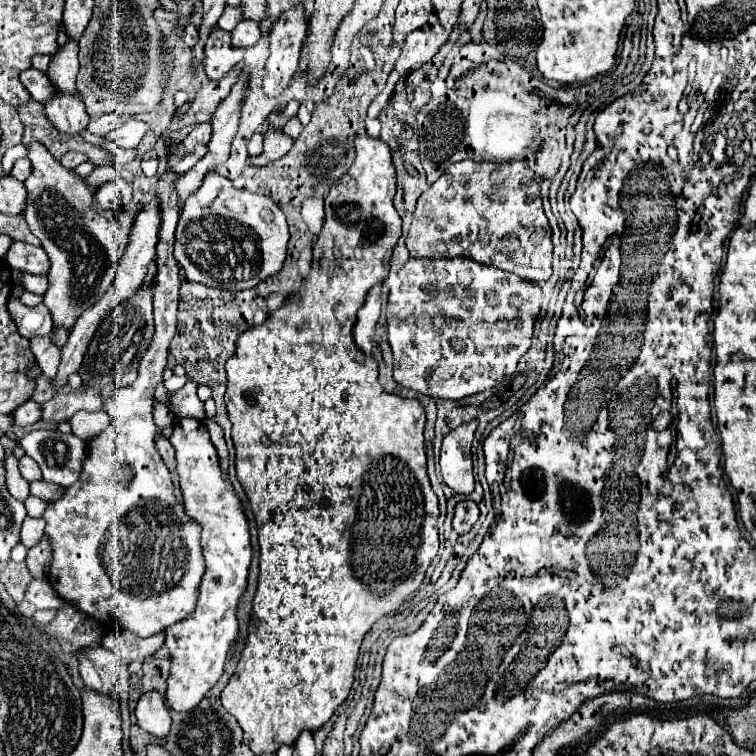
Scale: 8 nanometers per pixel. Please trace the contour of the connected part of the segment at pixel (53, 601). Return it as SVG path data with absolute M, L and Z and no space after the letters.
M33 580L25 592L25 598L37 608L37 610L47 610L47 608L59 608L59 604L63 604L63 600L59 598L59 594L55 594L55 590L51 590L47 580Z

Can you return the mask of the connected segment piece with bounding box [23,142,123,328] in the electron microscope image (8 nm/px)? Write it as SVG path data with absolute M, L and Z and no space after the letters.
M41 142L27 144L27 150L27 158L33 160L33 172L25 182L27 210L23 216L51 262L47 274L49 290L43 296L43 304L51 310L55 326L71 328L81 312L109 290L123 248L111 230L111 220L93 206L93 192L87 184L67 172Z

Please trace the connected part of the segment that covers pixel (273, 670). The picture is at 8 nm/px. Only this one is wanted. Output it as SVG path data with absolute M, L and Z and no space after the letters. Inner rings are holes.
M359 136L355 138L357 156L345 178L337 180L329 196L325 198L325 224L319 240L313 244L313 268L309 272L309 280L299 290L299 302L287 300L275 314L267 318L265 324L253 326L245 330L237 340L237 352L225 364L227 370L227 392L225 404L229 412L229 420L233 424L233 444L237 452L237 478L249 498L251 510L255 514L255 522L259 528L259 584L253 598L253 612L249 620L249 636L241 660L237 664L237 672L231 676L229 684L221 692L223 708L233 714L243 730L243 742L251 748L253 754L275 754L281 746L293 746L301 732L317 732L333 712L347 700L355 662L359 656L359 646L363 636L371 630L371 626L389 614L395 614L401 604L421 586L425 572L431 560L437 556L439 538L437 538L437 496L431 490L427 478L427 462L425 462L425 446L423 446L423 430L425 430L425 412L419 400L401 398L395 394L387 394L377 380L377 364L373 358L365 358L363 352L353 342L353 326L357 320L357 310L365 304L369 290L383 282L389 274L389 258L393 248L401 236L401 218L393 206L395 196L395 168L391 164L389 146L381 140ZM279 422L299 422L299 426L287 426L287 434L279 434L283 426Z

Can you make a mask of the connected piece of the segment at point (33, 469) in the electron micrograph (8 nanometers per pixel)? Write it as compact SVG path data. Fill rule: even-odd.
M27 456L21 458L21 476L23 476L29 484L41 480L41 470L39 470L37 462L33 462L33 458L27 458Z

